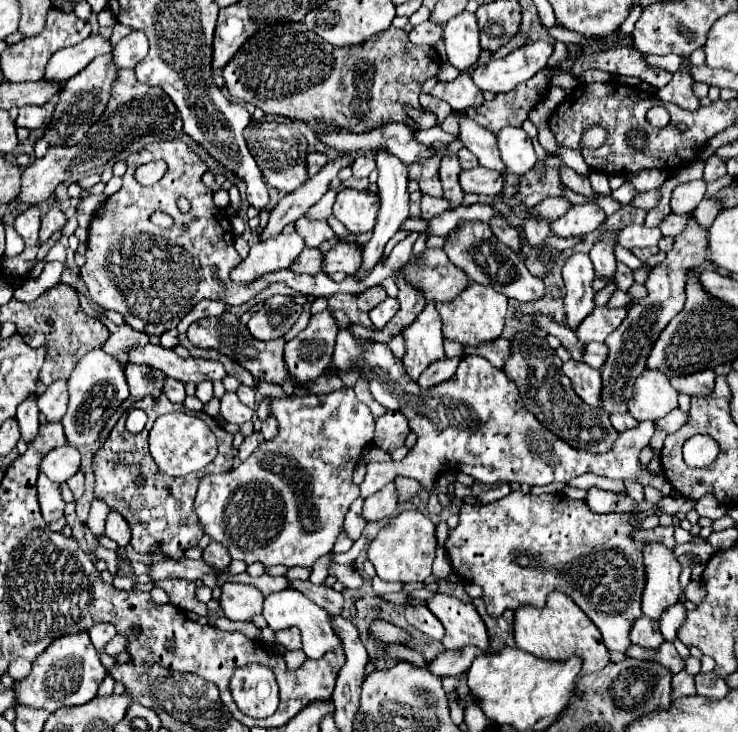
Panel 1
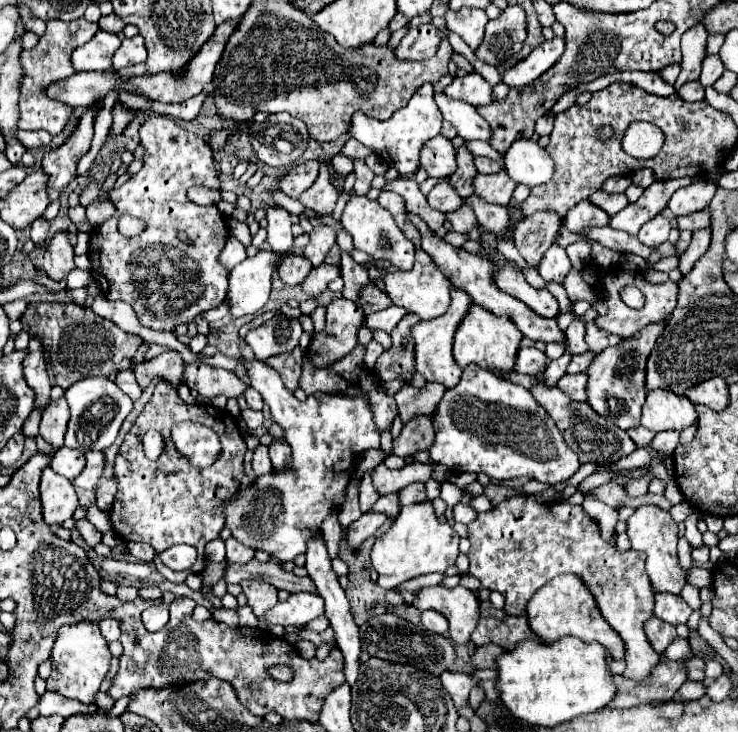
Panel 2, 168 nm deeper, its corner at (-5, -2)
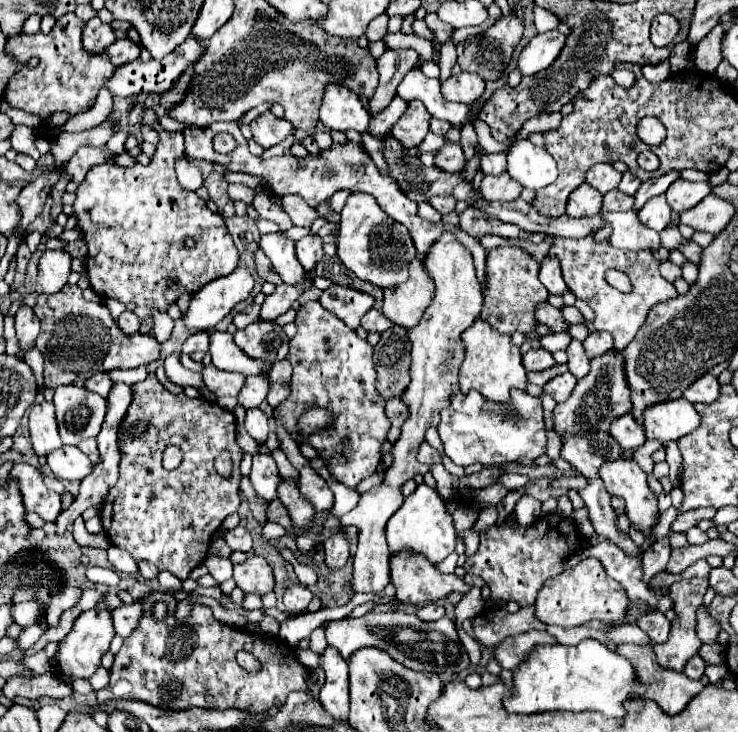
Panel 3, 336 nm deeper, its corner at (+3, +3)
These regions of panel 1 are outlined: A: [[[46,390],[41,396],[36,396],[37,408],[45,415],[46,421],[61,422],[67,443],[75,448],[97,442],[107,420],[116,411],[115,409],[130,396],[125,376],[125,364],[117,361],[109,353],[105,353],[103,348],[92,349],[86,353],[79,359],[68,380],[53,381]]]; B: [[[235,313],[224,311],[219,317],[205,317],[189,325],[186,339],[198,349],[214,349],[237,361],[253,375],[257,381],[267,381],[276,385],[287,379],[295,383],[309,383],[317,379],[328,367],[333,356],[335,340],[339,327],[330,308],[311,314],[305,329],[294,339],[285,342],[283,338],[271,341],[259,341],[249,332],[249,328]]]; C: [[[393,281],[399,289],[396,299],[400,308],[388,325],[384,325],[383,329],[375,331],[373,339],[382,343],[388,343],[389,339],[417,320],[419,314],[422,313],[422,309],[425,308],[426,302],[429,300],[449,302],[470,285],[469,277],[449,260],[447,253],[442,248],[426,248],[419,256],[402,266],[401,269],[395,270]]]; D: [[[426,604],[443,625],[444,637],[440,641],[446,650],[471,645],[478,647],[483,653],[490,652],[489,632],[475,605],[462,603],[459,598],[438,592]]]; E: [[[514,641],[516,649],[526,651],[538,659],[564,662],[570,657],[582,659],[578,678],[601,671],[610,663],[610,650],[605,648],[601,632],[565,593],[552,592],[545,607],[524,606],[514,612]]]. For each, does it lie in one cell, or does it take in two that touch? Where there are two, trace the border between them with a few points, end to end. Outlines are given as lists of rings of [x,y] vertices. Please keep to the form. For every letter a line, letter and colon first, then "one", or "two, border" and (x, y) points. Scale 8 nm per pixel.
A: two, border (68, 380), (67, 407), (61, 421)
B: two, border (285, 342), (283, 346), (283, 362), (286, 366), (288, 378)
C: two, border (401, 269), (404, 277), (422, 294), (426, 301)
D: one
E: one

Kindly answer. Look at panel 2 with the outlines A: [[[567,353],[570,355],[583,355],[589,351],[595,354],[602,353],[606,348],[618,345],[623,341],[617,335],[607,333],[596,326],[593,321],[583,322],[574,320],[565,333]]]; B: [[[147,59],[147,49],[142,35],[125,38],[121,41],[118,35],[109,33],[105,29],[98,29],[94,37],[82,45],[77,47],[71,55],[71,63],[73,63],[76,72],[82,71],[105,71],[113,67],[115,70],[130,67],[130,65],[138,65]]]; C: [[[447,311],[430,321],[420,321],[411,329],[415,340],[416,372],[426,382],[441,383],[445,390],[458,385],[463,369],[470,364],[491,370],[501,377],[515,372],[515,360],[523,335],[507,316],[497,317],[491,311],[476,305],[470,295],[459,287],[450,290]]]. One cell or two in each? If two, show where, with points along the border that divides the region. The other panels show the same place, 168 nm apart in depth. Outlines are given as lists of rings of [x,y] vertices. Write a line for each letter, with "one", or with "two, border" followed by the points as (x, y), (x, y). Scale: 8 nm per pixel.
A: two, border (586, 322), (584, 325), (584, 339), (589, 350)
B: two, border (121, 41), (111, 56), (111, 64), (113, 66)
C: two, border (474, 304), (466, 311), (465, 316), (454, 331), (452, 355), (455, 363), (462, 370)

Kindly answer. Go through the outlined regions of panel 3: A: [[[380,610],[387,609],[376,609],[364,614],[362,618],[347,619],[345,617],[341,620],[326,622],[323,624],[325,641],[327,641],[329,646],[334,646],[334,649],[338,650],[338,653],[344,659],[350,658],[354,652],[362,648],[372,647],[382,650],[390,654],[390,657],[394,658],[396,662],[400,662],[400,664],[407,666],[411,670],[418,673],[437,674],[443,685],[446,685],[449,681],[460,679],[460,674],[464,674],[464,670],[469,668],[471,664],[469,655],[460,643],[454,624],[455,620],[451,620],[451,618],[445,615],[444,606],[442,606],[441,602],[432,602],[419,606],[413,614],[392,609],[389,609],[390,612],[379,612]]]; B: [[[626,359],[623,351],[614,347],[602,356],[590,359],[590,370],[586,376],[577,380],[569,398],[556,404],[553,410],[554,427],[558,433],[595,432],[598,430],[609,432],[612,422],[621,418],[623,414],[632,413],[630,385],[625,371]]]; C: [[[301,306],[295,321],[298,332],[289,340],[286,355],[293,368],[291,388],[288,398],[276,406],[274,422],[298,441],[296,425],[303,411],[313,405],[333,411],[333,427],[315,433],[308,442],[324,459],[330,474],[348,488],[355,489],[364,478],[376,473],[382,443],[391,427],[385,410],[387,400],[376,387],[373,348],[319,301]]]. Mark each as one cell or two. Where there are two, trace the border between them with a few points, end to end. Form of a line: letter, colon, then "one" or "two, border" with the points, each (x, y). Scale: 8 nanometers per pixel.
A: two, border (415, 613), (423, 621), (433, 621), (444, 615)
B: one
C: one

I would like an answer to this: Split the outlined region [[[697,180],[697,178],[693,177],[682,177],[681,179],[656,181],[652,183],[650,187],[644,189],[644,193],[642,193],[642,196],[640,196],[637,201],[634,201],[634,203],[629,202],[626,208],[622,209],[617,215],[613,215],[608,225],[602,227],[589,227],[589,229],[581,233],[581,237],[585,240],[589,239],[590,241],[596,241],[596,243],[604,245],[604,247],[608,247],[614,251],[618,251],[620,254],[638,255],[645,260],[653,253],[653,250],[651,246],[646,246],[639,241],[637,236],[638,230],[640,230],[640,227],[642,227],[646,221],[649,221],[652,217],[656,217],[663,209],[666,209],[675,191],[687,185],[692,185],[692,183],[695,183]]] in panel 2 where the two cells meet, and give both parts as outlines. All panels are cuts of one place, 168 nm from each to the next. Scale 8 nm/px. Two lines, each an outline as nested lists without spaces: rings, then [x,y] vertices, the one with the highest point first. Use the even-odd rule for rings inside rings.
[[[682,177],[668,181],[656,181],[644,189],[642,196],[634,203],[629,202],[626,208],[610,218],[614,230],[622,230],[627,234],[638,234],[640,227],[666,209],[672,194],[680,188],[692,185],[698,179]]]
[[[608,224],[602,227],[589,227],[581,233],[585,240],[596,241],[604,247],[618,251],[620,254],[633,254],[645,260],[653,253],[651,246],[646,246],[639,241],[637,234],[627,234],[622,230],[614,230]]]

